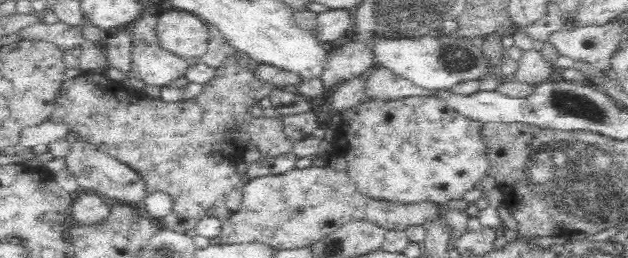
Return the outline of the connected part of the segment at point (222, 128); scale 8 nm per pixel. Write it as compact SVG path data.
M236 52L217 67L216 77L204 85L199 96L190 96L188 100L177 103L152 98L142 91L122 90L118 82L111 82L105 73L83 71L76 78L63 83L49 122L68 127L70 131L78 133L80 141L96 145L100 152L108 153L118 162L129 166L143 182L146 197L157 193L170 196L172 208L168 214L153 218L159 228L184 234L193 233L201 218L214 216L225 219L240 208L245 179L236 172L236 168L243 162L245 148L255 144L253 121L256 117L250 112L252 107L269 97L276 88L271 83L262 82L256 75L259 66L257 61L245 53Z

